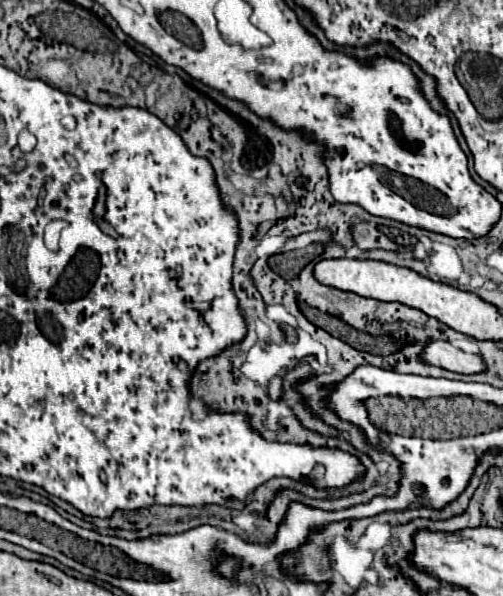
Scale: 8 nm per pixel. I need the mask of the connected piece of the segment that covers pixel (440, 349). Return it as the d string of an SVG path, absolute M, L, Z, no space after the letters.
M431 341L425 347L423 361L431 363L431 365L439 365L439 367L455 371L455 373L479 373L485 369L479 355L469 355L461 349L455 349L447 341Z

